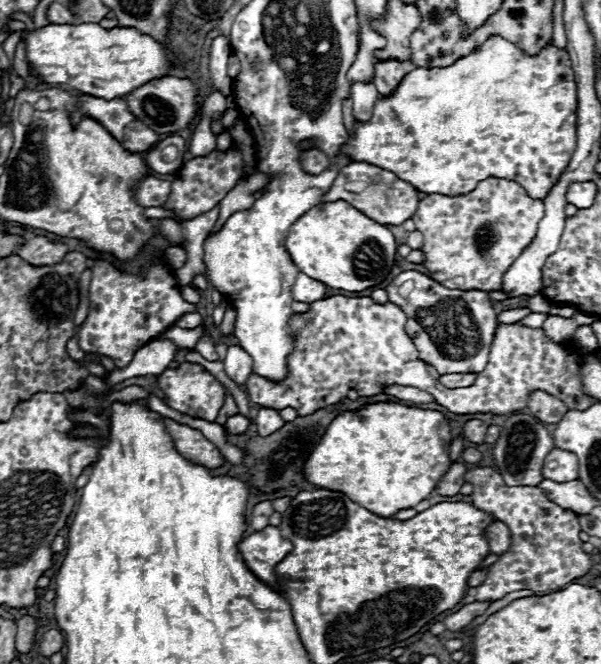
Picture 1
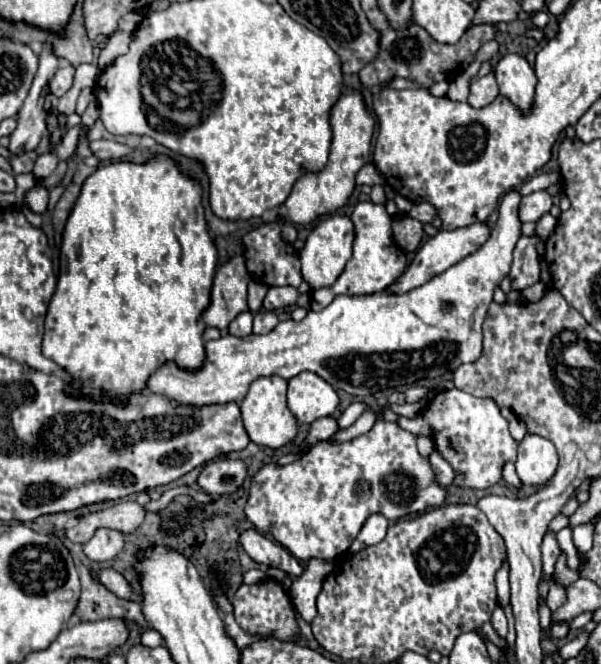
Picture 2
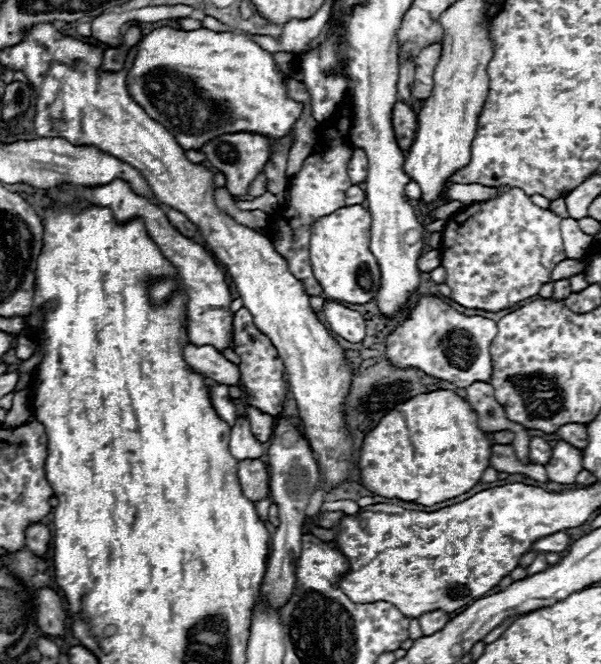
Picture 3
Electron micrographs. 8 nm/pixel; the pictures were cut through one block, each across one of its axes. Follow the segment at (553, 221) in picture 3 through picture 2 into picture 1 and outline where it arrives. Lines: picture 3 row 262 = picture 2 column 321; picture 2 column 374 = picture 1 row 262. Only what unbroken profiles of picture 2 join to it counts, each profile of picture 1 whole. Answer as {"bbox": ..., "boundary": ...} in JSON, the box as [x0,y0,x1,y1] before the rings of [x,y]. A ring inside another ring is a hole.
{"bbox":[412,178,544,290],"boundary":[[[490,178],[482,180],[478,188],[466,196],[434,196],[428,194],[420,200],[416,214],[412,216],[416,230],[424,236],[424,266],[428,268],[430,276],[438,280],[442,286],[452,290],[500,290],[502,276],[508,266],[522,254],[522,250],[534,240],[538,222],[544,216],[542,200],[534,200],[526,194],[526,190],[516,184],[514,180],[506,178]]]}

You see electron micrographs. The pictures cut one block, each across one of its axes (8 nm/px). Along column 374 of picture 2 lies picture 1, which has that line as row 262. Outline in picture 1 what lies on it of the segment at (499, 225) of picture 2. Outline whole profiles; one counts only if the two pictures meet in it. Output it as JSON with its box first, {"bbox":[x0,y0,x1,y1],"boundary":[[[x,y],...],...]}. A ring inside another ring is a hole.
{"bbox":[286,200,396,292],"boundary":[[[344,200],[322,202],[302,214],[288,232],[286,250],[292,262],[310,278],[348,292],[360,292],[380,284],[394,262],[396,238],[384,226],[364,216]]]}

